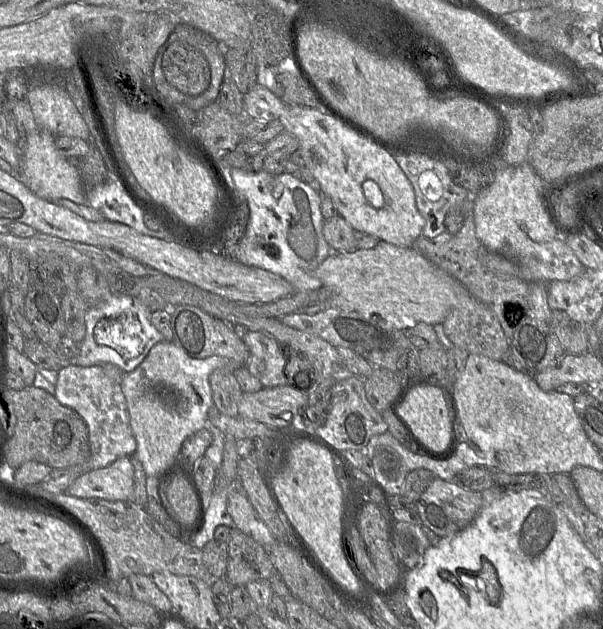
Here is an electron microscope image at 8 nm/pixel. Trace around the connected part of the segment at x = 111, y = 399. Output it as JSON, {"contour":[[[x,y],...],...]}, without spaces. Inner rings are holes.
{"contour":[[[66,364],[58,371],[55,397],[62,405],[75,410],[84,419],[89,429],[90,457],[76,466],[52,469],[48,477],[41,482],[44,491],[49,494],[66,492],[81,475],[107,467],[121,457],[135,455],[137,443],[130,425],[127,402],[120,381],[110,378],[101,365],[83,367]]]}

